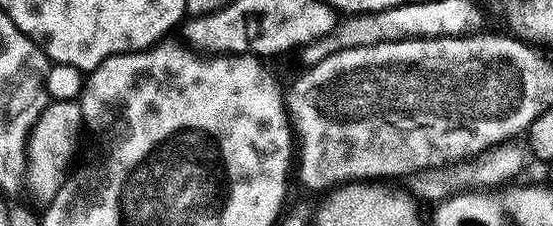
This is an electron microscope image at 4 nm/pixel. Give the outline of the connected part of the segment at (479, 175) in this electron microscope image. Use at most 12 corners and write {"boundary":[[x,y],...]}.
{"boundary":[[522,142],[414,171],[412,199],[438,205],[510,184],[527,167]]}

